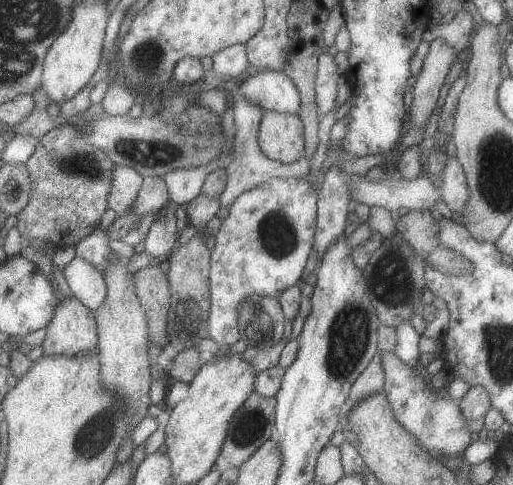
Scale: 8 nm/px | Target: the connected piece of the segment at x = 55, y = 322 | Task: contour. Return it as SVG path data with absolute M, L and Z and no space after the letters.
M73 294L64 295L60 305L56 303L46 327L42 343L45 355L90 355L99 347L95 312Z

